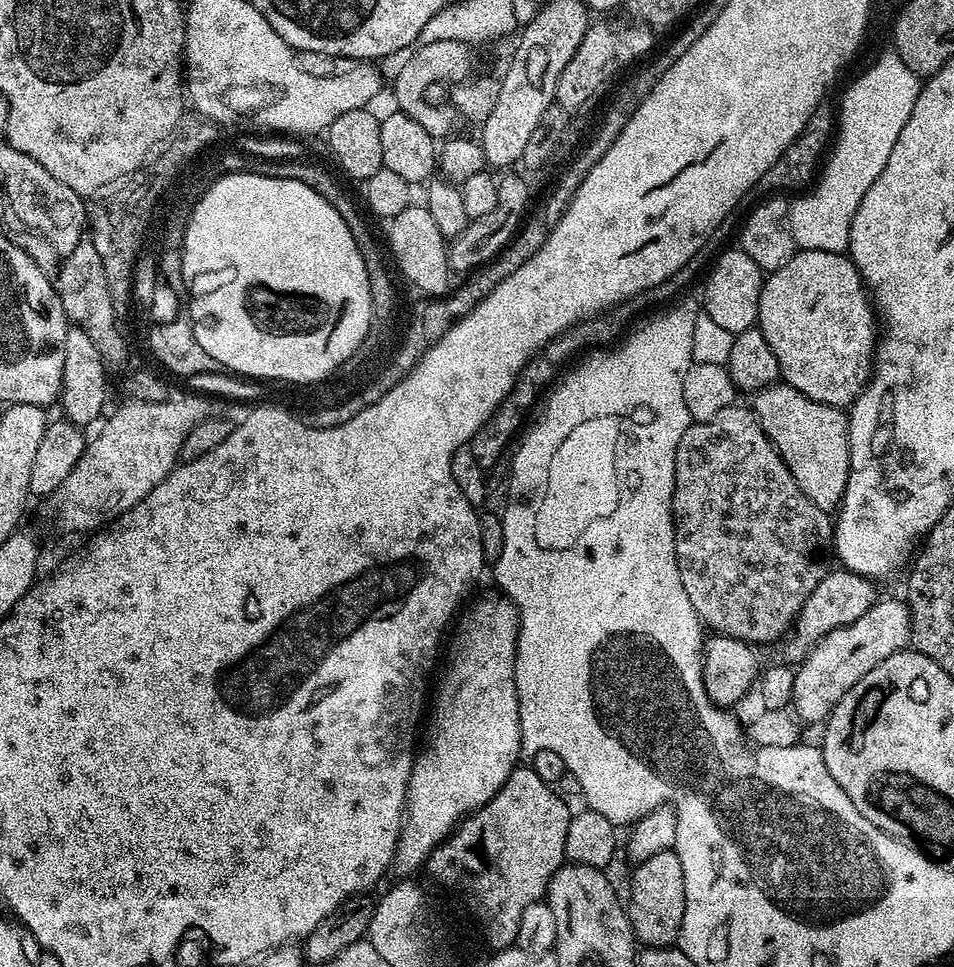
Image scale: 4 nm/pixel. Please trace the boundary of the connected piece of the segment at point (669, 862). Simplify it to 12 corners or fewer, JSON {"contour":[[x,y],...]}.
{"contour":[[675,850],[635,865],[626,911],[641,945],[679,941],[686,882]]}

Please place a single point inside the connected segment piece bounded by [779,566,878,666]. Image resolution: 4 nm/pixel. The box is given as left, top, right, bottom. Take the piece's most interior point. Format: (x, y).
(842, 597)

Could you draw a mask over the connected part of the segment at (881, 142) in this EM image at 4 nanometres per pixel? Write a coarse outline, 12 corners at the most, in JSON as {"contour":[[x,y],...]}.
{"contour":[[888,50],[845,90],[840,129],[788,205],[797,249],[844,252],[921,77]]}

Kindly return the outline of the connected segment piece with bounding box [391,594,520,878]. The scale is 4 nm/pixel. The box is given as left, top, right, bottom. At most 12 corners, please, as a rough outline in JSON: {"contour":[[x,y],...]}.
{"contour":[[520,612],[446,644],[391,871],[427,861],[518,766]]}

